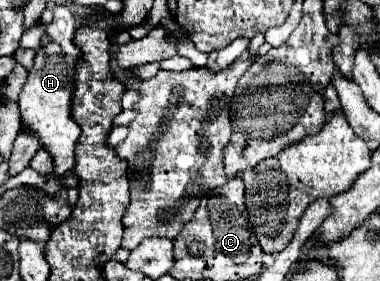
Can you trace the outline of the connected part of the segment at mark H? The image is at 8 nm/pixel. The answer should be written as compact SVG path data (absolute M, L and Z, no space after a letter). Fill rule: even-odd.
M49 43L37 51L35 65L27 75L27 83L19 95L21 129L33 133L41 149L47 149L55 163L53 175L65 177L75 165L75 141L81 135L81 127L71 119L71 97L75 91L75 59L65 55L59 43Z

